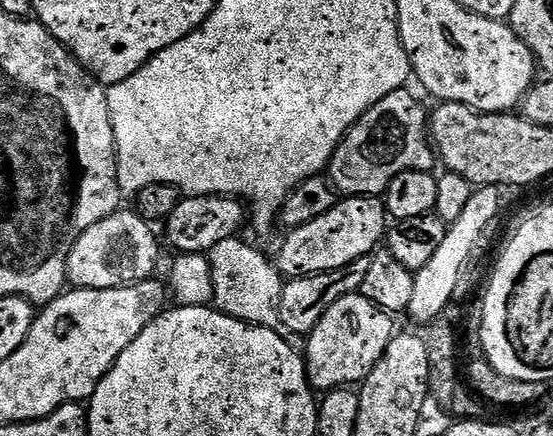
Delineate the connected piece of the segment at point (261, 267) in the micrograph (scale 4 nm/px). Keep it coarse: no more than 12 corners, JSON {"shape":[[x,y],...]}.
{"shape":[[234,236],[207,252],[215,310],[272,329],[298,355],[280,321],[284,277]]}

